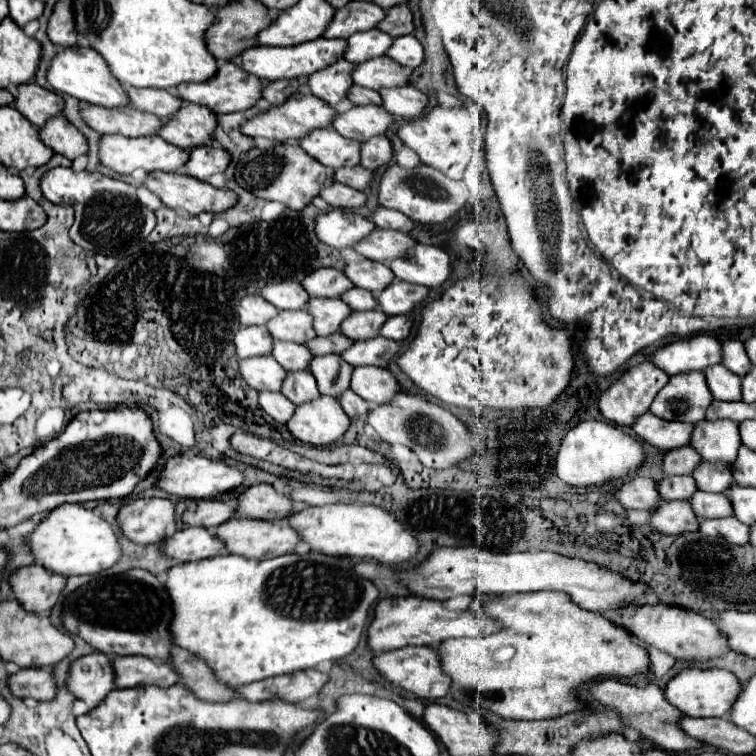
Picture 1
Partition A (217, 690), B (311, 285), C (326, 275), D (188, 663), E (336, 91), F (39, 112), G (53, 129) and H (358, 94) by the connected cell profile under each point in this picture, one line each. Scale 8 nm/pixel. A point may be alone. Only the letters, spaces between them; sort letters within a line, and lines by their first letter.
A D
B C
E
F
G
H

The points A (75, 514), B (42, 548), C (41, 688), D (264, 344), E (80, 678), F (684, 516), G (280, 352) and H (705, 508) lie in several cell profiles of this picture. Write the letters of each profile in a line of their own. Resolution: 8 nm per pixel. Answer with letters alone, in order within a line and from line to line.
A B
C
D
E
F
G
H

